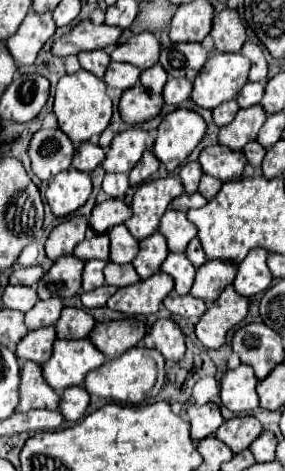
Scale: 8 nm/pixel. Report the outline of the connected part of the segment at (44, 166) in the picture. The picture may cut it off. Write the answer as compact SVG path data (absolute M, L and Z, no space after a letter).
M59 128L37 130L29 144L31 168L41 182L49 182L59 172L67 170L71 166L73 154L75 154L73 142Z

